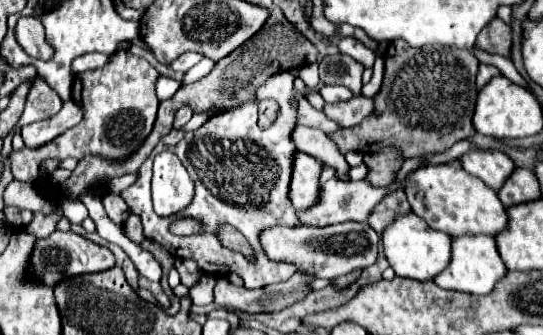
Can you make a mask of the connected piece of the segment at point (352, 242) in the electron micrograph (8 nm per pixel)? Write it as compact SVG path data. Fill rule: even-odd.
M345 221L329 227L271 227L261 233L261 245L275 261L289 261L295 263L297 269L305 269L317 277L337 279L351 271L365 269L377 261L379 235L367 223L357 221Z

